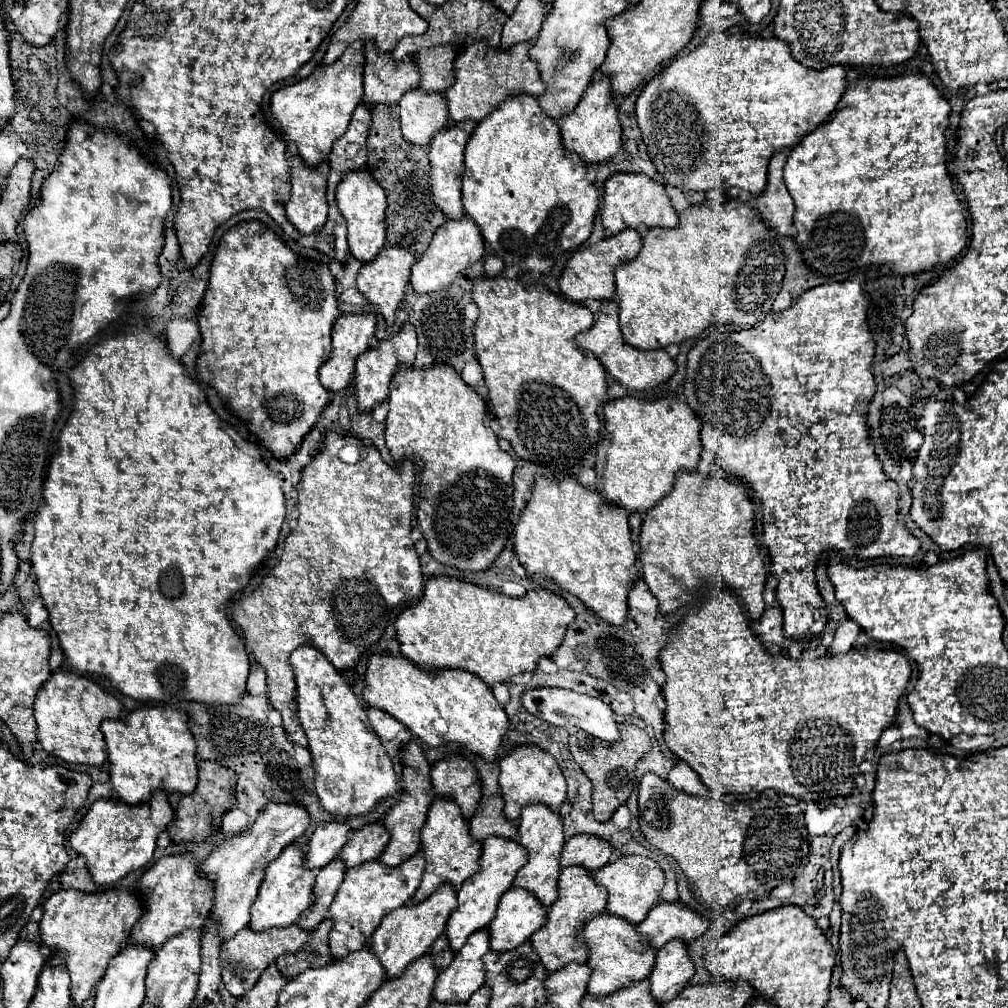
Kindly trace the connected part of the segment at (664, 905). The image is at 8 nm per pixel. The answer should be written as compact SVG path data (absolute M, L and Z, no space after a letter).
M658 902L646 916L646 920L642 924L638 924L638 932L650 938L650 944L654 948L662 948L668 940L678 938L684 942L690 942L698 936L702 936L708 928L708 920L700 914L696 914L694 910L690 910L686 904L682 902Z

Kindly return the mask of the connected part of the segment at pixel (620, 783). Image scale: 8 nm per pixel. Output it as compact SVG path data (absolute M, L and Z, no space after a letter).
M620 722L620 734L624 734L624 736L616 742L616 746L610 746L598 738L590 738L590 734L586 734L582 730L574 730L570 734L570 754L580 764L582 772L594 784L592 810L594 810L594 816L598 822L610 820L614 810L628 800L630 792L636 786L636 776L634 776L636 762L652 748L652 742L650 742L646 730L642 730L630 722Z

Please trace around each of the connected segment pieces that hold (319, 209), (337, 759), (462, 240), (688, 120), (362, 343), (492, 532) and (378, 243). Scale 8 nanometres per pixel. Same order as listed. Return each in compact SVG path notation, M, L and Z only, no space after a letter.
M300 156L290 160L292 166L292 196L286 204L286 216L300 234L314 234L328 216L326 202L326 178L328 162L320 166L306 166Z
M310 644L298 646L290 654L296 678L298 718L308 736L308 750L316 772L314 786L320 804L336 818L370 812L380 800L392 796L398 778L380 738L368 722L366 710L328 658Z
M464 214L464 218L460 220L446 220L432 236L432 242L428 244L422 258L412 266L410 282L414 286L414 292L428 294L428 292L442 290L444 286L454 282L454 278L462 270L476 264L482 256L484 256L484 238L478 230L478 224L468 214Z
M732 26L726 32L712 32L704 44L676 58L654 76L636 100L636 118L650 160L666 184L702 192L738 186L750 194L762 194L772 154L796 146L810 130L824 122L844 90L846 72L842 66L826 66L822 70L806 68L792 58L790 44L780 38L748 36L740 26Z
M342 314L332 326L332 356L320 366L320 382L330 392L350 384L356 358L362 354L376 330L374 314Z
M442 364L430 368L398 366L392 376L388 396L388 418L386 418L386 446L396 460L408 456L420 456L424 460L422 498L418 498L418 522L428 542L430 554L448 566L462 572L486 570L494 558L502 552L510 538L510 510L512 510L512 470L514 458L500 450L498 436L488 426L486 402L470 388L460 374Z
M368 170L346 172L342 182L336 188L336 202L342 216L348 222L348 246L350 254L360 262L370 262L386 244L386 224L384 224L384 210L386 210L386 194L378 182L374 182Z

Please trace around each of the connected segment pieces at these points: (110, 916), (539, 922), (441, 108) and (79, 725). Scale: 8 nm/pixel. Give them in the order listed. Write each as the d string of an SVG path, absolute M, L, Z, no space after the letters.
M60 888L44 902L44 916L40 920L42 942L52 952L52 956L50 956L52 964L66 962L68 974L72 978L74 1004L82 1004L90 996L90 992L96 988L98 980L104 976L108 962L114 958L114 954L118 954L118 950L126 948L126 944L130 940L130 930L132 930L134 922L138 922L140 916L142 916L142 902L138 902L136 892L126 890L126 888L106 888L96 894L88 894L88 892L74 890L74 888Z
M514 886L500 898L498 914L490 922L490 948L494 952L506 952L522 942L528 942L548 918L548 910L538 898L514 890Z
M418 86L400 98L402 134L412 144L426 144L448 124L448 106L442 94L422 94Z
M58 668L52 676L42 684L36 694L34 718L36 718L36 736L42 748L56 758L62 758L68 764L92 764L102 766L108 760L108 750L104 742L104 734L100 732L102 720L120 718L122 704L118 698L102 690L90 678Z

